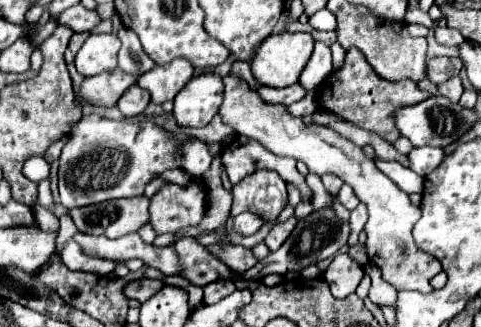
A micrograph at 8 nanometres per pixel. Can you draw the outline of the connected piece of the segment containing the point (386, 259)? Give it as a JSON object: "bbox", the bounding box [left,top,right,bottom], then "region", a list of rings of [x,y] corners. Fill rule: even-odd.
{"bbox":[219,75,441,293],"region":[[[235,75],[223,77],[223,85],[225,85],[225,101],[219,107],[219,115],[225,125],[229,125],[239,135],[259,141],[275,155],[303,161],[315,175],[333,173],[341,177],[347,185],[353,187],[359,201],[365,203],[369,209],[369,221],[365,225],[367,233],[365,247],[367,255],[371,255],[369,257],[371,263],[375,263],[381,269],[383,279],[391,283],[397,291],[419,291],[419,293],[433,291],[429,281],[433,275],[441,271],[441,263],[433,255],[421,251],[415,245],[411,229],[419,221],[421,211],[411,203],[405,191],[401,191],[385,173],[381,173],[357,145],[353,145],[339,133],[331,131],[329,127],[321,127],[315,123],[305,125],[305,121],[293,117],[285,105],[269,105],[261,101],[257,89],[251,89],[247,81]]]}

